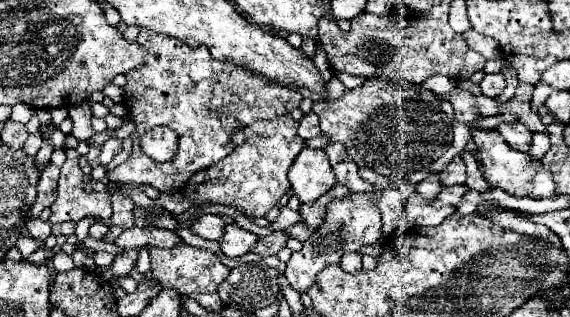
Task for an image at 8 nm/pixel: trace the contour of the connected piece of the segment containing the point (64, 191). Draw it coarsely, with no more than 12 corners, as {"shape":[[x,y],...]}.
{"shape":[[66,151],[50,223],[112,217],[110,193],[86,193],[78,153]]}

